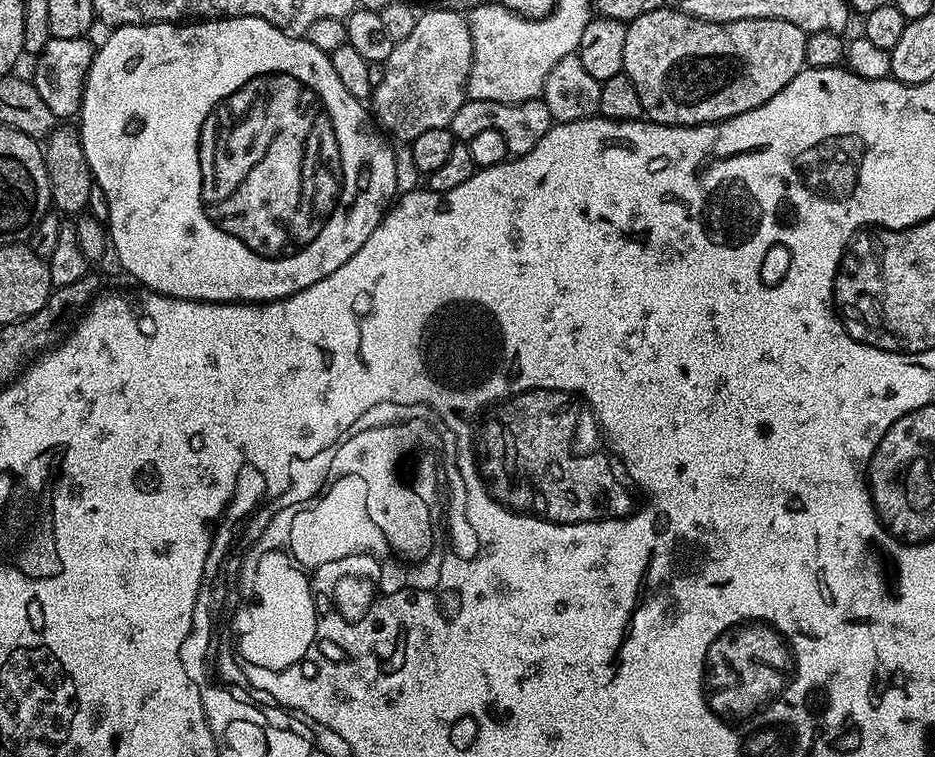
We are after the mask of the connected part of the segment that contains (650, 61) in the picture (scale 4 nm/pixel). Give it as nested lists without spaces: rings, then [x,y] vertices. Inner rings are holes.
[[[667,6],[642,14],[628,22],[627,26],[626,51],[622,53],[623,75],[634,82],[638,98],[642,98],[644,116],[654,124],[718,124],[721,120],[746,114],[746,110],[754,110],[770,102],[778,90],[785,88],[806,67],[804,59],[808,33],[794,26],[794,22],[762,18],[715,24],[702,22]]]

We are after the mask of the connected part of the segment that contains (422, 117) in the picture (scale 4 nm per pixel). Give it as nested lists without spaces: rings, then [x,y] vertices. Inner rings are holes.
[[[433,6],[429,12],[421,11],[417,15],[414,30],[410,30],[407,38],[393,43],[390,58],[384,61],[383,66],[385,74],[382,82],[372,89],[370,108],[385,133],[393,132],[400,142],[411,142],[426,130],[448,128],[454,114],[458,114],[464,105],[468,75],[472,69],[472,35],[467,19],[461,13],[439,6]]]

